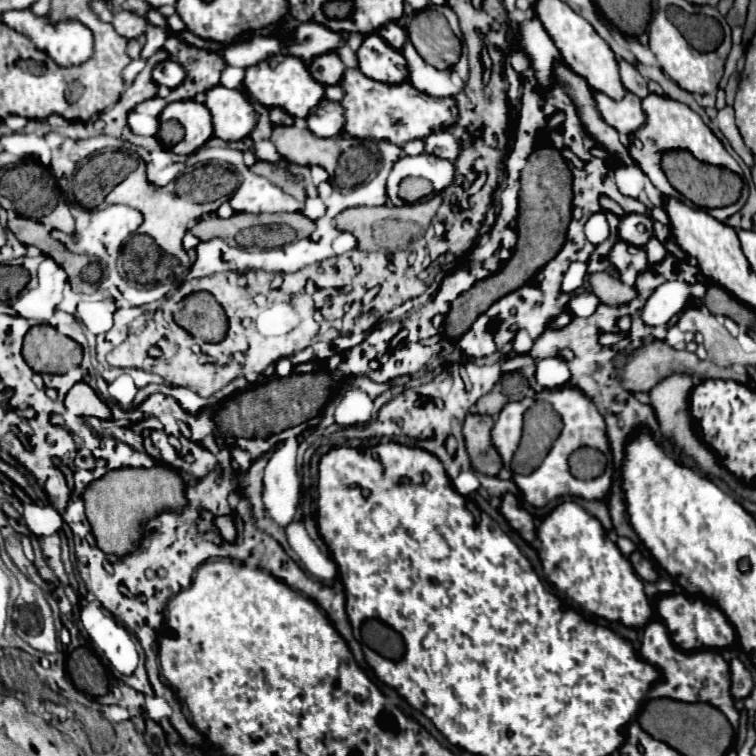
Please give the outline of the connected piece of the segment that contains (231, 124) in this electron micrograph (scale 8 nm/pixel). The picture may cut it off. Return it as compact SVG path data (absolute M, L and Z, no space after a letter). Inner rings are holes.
M215 86L207 90L205 106L213 118L213 134L225 142L249 136L255 126L255 110L239 90Z

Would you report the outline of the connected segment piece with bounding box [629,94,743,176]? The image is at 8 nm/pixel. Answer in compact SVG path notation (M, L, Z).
M649 94L647 98L641 100L641 108L645 112L645 124L633 134L629 134L629 156L639 164L643 172L661 172L659 154L665 150L689 150L695 158L699 158L699 162L721 166L723 170L735 172L739 176L743 174L739 164L727 154L723 144L689 106L665 96Z

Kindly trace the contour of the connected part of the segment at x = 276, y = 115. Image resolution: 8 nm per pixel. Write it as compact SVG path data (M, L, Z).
M271 108L271 110L269 110L269 120L271 120L275 126L291 126L291 124L293 124L293 118L291 118L287 112L283 112L281 108Z

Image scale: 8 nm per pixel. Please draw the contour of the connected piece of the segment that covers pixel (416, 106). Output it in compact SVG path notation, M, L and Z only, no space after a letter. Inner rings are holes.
M351 68L345 70L341 88L345 92L341 100L341 106L345 108L343 130L353 138L389 140L403 146L409 140L429 136L429 132L443 132L457 122L457 104L451 98L427 96L419 92L409 80L401 84L383 84L377 80L367 80L363 72Z

